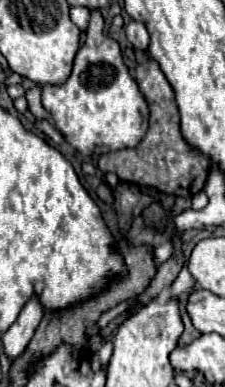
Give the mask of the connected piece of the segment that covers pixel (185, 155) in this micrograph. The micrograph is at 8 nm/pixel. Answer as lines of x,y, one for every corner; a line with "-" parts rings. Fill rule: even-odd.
149,59
145,63
139,63
135,67
135,81
149,105
149,129
137,147
103,155
99,159
99,169
105,173
107,171
115,173
121,181
143,185
143,187
155,187
169,195
191,197
199,193
209,177
209,161
183,141
179,133
179,111
175,105
175,93
169,81
165,79
163,71
159,69
157,61
-
195,181
197,187
193,187

